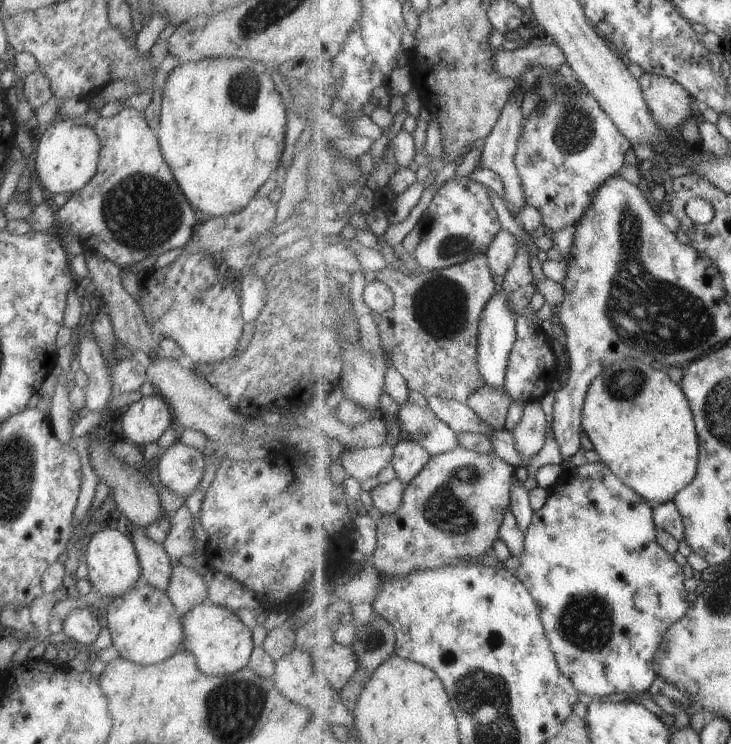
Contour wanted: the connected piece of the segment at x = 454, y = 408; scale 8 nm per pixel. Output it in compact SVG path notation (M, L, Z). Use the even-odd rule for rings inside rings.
M435 396L428 400L427 406L458 434L471 432L486 435L494 431L466 402Z

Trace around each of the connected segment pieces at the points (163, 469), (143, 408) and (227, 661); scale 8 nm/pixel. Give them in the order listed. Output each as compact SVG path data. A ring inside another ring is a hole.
M175 441L156 462L160 486L173 494L189 497L203 478L204 456L199 450Z
M158 394L139 398L134 404L127 406L125 412L120 412L121 432L123 437L141 446L146 446L157 439L165 432L169 424L172 424L172 414L165 400Z
M210 602L193 606L181 616L182 647L193 654L199 672L205 676L221 676L246 668L253 644L251 631L230 609Z

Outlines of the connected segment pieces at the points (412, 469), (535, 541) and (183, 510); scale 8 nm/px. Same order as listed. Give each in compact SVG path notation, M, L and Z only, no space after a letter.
M403 434L394 449L392 464L395 474L408 486L426 468L431 456L415 437Z
M602 462L577 467L574 473L564 472L560 477L560 482L548 494L545 504L534 512L531 525L526 532L526 548L520 557L520 565L517 568L518 577L530 589L534 599L542 608L542 622L546 628L546 636L550 638L551 649L555 652L560 669L574 681L579 693L590 697L613 694L636 697L648 692L651 684L657 680L657 677L660 677L658 664L654 659L667 630L687 615L689 602L687 602L687 588L685 588L682 565L664 547L659 545L658 530L654 520L653 504L631 489L622 481L621 477L616 476L611 468Z
M185 504L170 513L168 519L169 533L163 539L162 546L170 561L177 563L177 560L182 556L195 554L193 519Z

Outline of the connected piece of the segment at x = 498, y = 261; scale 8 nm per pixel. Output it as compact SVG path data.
M501 229L486 252L493 276L499 275L500 278L505 276L512 267L519 248L520 242L517 238L511 232Z

